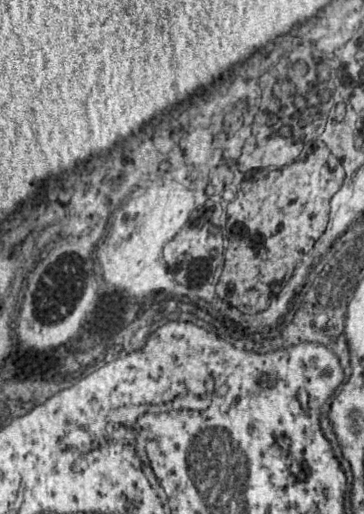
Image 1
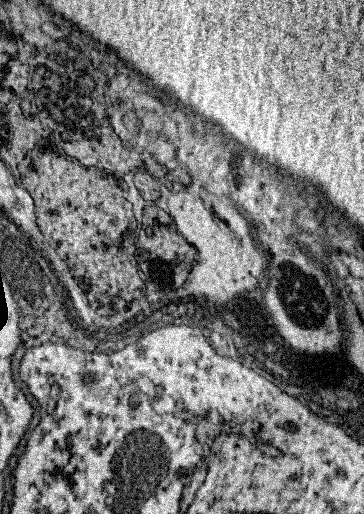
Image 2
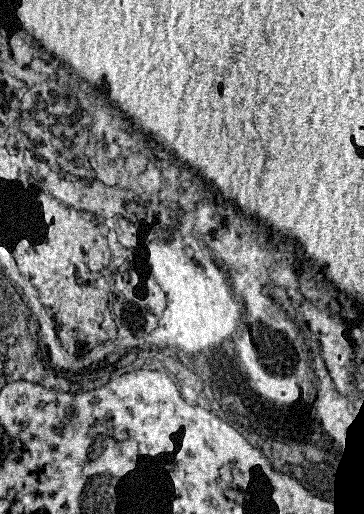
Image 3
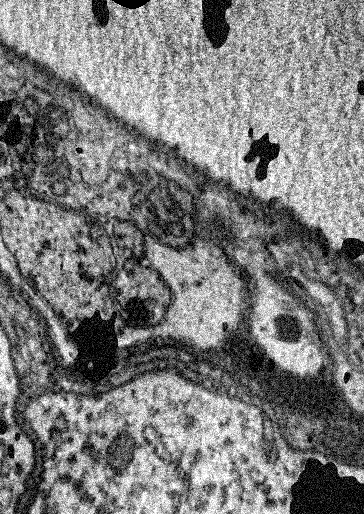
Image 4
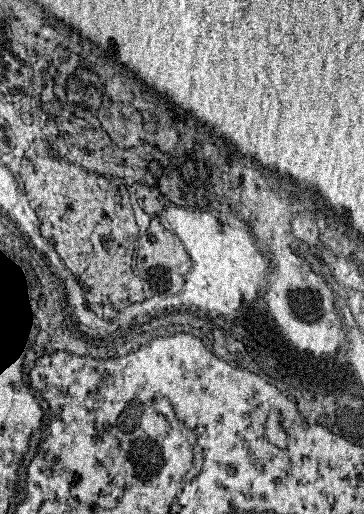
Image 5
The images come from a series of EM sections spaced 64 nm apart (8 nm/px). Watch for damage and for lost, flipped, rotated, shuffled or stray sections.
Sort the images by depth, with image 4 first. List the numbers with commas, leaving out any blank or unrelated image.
4, 5, 3, 2, 1

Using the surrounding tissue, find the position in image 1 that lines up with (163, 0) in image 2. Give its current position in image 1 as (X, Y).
(206, 1)

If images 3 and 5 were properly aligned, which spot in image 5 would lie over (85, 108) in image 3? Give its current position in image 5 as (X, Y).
(98, 70)

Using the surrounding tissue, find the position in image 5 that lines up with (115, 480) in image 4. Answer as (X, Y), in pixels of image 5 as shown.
(124, 449)

